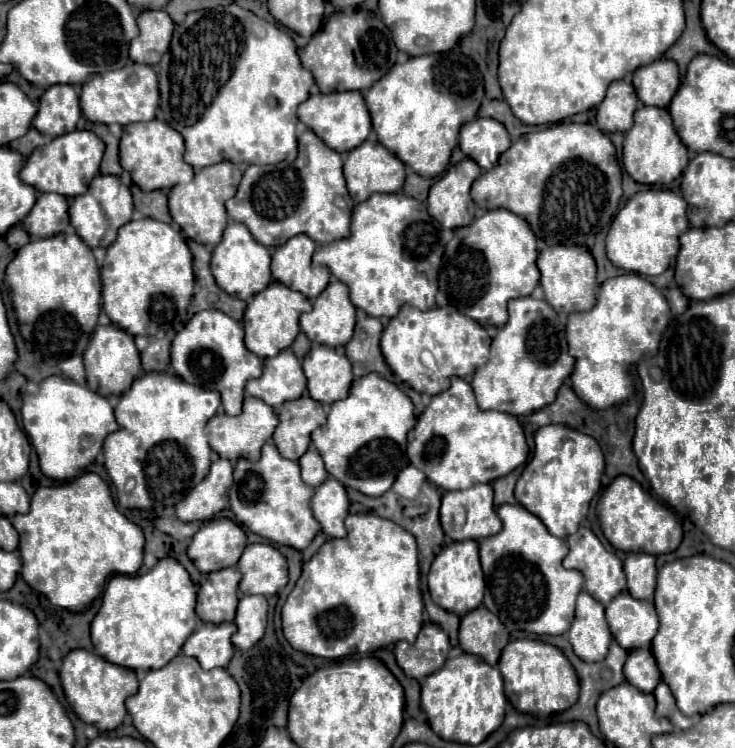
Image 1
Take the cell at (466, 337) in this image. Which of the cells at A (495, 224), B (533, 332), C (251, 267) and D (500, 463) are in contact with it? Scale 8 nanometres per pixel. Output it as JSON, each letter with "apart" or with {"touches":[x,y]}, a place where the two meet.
{"A":{"touches":[465,315]},"B":{"touches":[483,359]},"C":"apart","D":{"touches":[449,384]}}

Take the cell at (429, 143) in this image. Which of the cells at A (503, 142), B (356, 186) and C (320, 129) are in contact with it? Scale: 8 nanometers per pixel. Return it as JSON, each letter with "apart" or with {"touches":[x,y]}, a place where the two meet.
{"A":{"touches":[461,126]},"B":{"touches":[392,152]},"C":{"touches":[369,112]}}

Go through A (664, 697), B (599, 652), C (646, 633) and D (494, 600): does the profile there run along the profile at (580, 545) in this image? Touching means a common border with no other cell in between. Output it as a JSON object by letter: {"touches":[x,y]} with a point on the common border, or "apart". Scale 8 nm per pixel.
{"A":"apart","B":{"touches":[594,598]},"C":{"touches":[615,596]},"D":{"touches":[572,568]}}

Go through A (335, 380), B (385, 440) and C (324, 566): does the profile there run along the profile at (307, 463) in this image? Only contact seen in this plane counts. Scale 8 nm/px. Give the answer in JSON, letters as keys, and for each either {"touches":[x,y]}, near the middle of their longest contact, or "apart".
{"A":"apart","B":{"touches":[321,459]},"C":"apart"}

